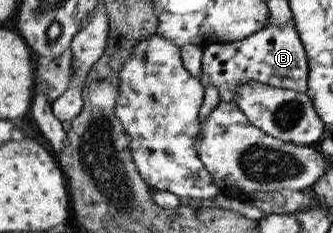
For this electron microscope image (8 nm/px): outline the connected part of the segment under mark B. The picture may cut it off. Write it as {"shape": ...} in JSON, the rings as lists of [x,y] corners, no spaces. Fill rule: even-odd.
{"shape":[[[293,18],[285,25],[265,25],[262,30],[240,41],[214,43],[203,48],[201,83],[205,87],[212,84],[219,91],[220,101],[235,101],[235,91],[243,83],[256,81],[272,87],[280,87],[292,91],[307,91],[308,58],[306,50],[298,37],[296,23]]]}

